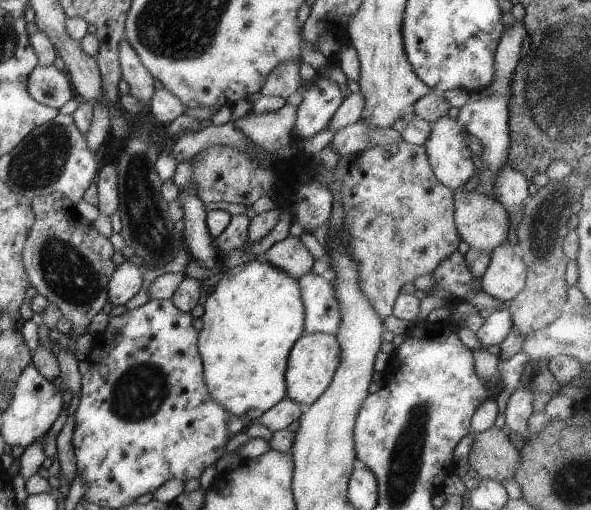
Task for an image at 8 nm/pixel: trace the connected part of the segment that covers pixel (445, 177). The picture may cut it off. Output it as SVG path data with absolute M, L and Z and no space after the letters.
M442 115L430 125L423 145L432 173L451 192L474 175L472 153L465 143L465 135L466 131L456 117Z

